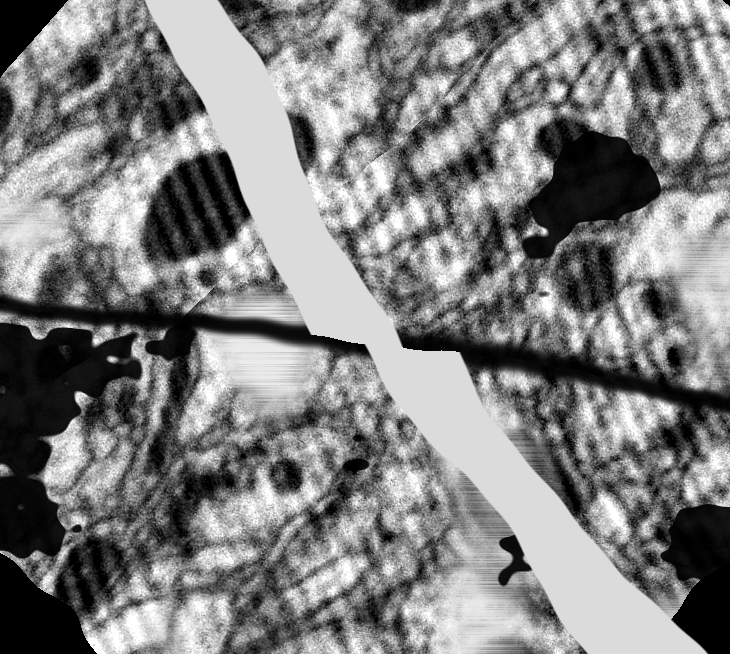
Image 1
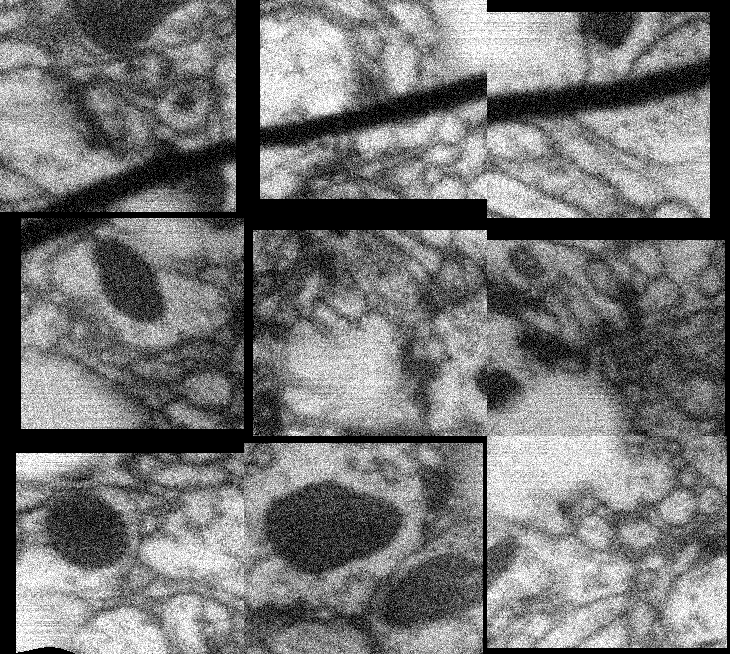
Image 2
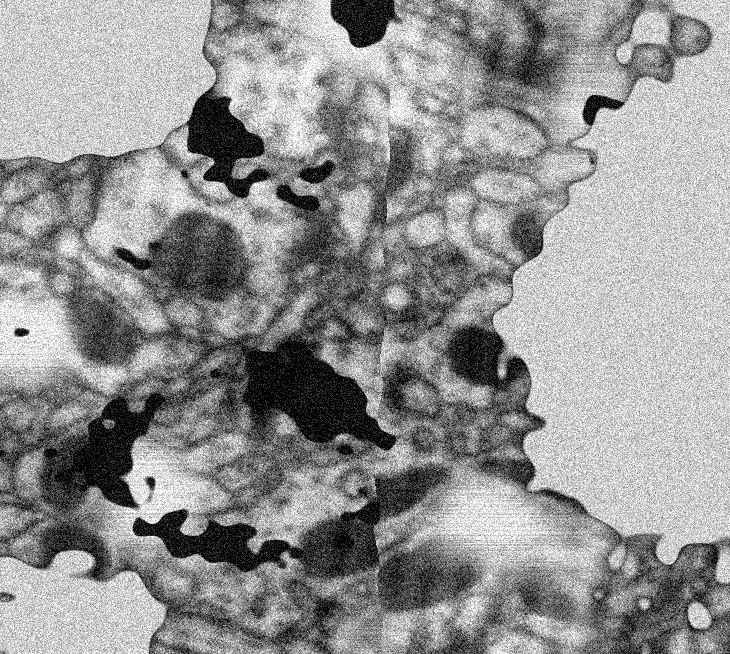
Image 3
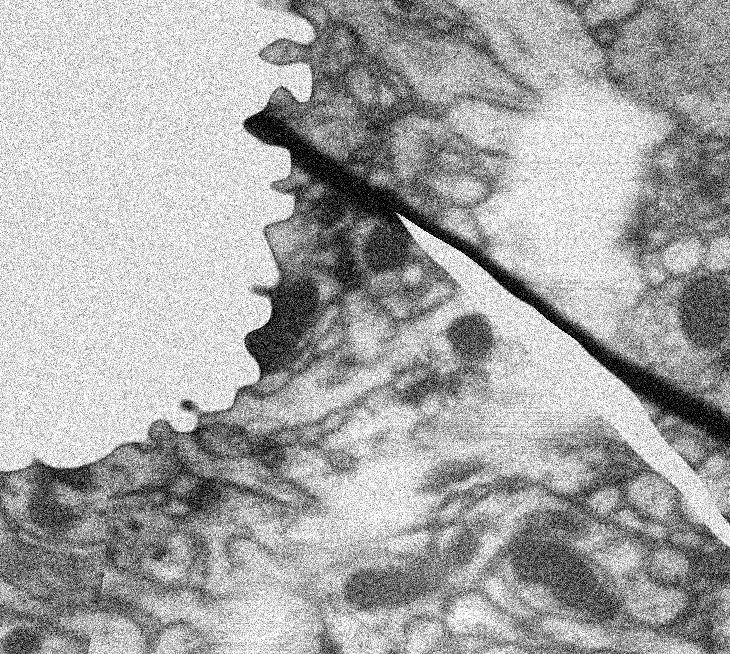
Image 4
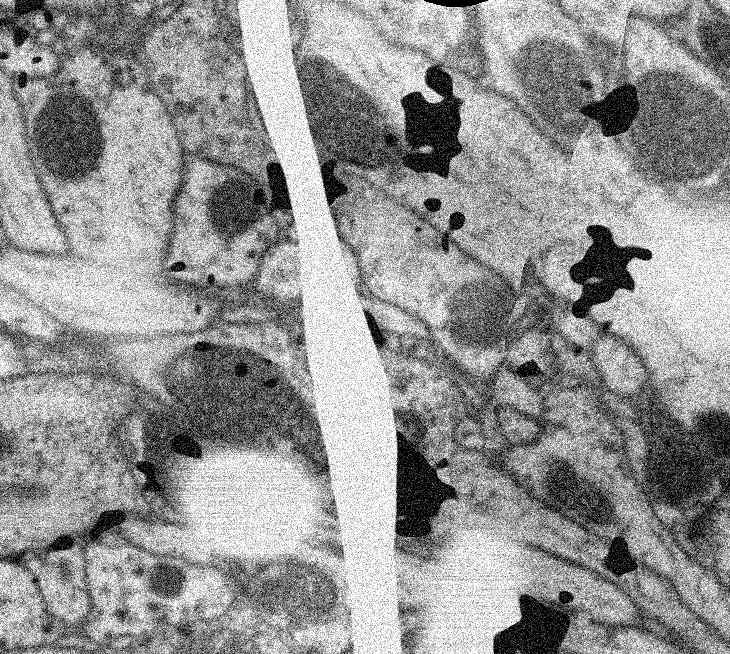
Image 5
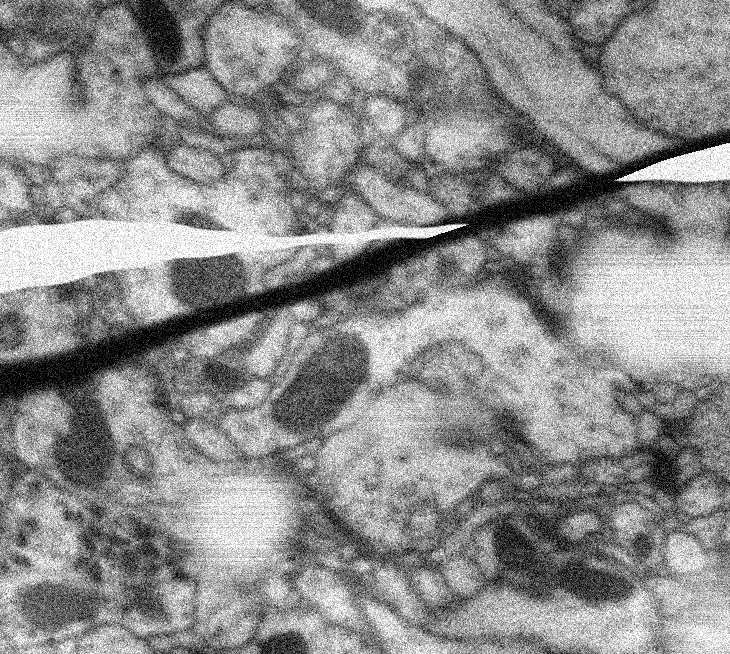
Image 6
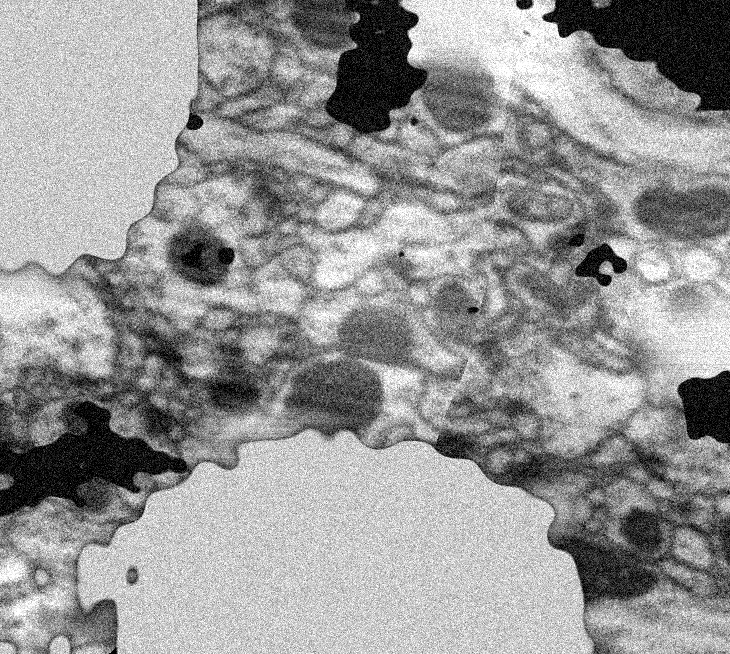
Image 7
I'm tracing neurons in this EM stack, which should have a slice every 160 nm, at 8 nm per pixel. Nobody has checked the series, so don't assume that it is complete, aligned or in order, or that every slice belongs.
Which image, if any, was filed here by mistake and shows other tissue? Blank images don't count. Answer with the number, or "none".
5

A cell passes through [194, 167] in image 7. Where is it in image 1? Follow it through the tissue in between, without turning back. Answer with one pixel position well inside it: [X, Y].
[608, 335]

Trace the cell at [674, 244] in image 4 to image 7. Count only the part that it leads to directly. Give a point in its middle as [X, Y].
[655, 266]

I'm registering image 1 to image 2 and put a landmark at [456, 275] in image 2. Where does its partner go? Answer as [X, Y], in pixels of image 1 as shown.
[326, 395]

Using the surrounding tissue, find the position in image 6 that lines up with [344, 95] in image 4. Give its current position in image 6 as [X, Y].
[345, 120]

